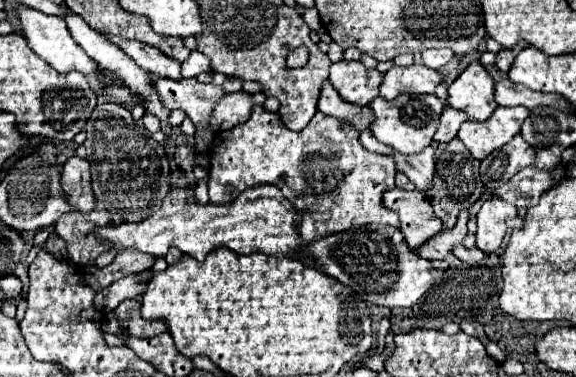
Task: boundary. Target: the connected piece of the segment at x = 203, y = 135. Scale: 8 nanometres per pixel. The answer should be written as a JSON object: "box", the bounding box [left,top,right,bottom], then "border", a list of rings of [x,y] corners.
{"box":[150,73,224,151],"border":[[[150,73],[150,77],[154,77],[154,87],[162,97],[162,105],[166,105],[166,109],[184,111],[196,125],[196,147],[200,151],[207,149],[216,135],[210,127],[210,113],[214,109],[214,103],[224,95],[222,87],[216,87],[212,83],[204,85],[196,79],[174,81],[158,77],[154,73]]]}

